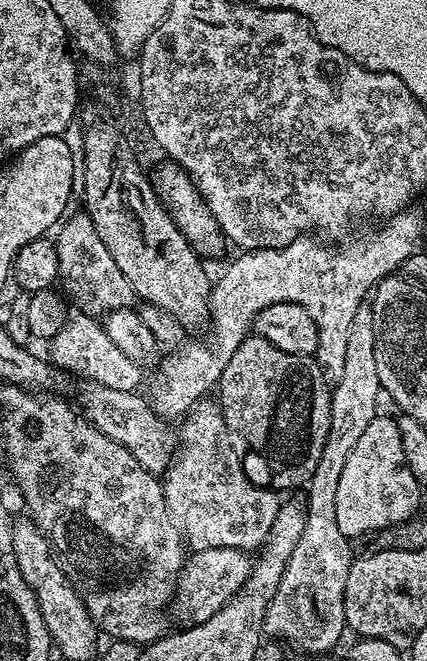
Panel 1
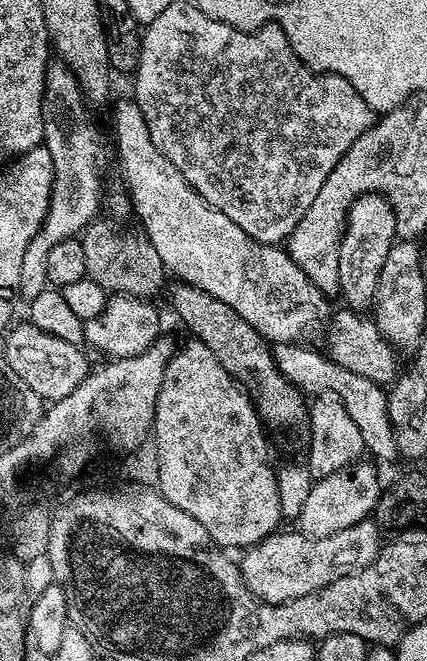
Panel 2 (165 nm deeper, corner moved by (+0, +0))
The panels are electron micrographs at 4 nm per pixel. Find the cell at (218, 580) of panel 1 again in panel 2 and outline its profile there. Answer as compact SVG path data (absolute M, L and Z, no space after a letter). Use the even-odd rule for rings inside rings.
M372 518L354 526L346 526L346 530L338 530L338 534L317 540L299 530L284 531L277 530L252 545L241 555L244 557L239 557L238 560L246 586L268 604L285 604L306 594L320 592L330 586L330 582L346 578L346 574L354 574L370 566L382 547L382 529Z

